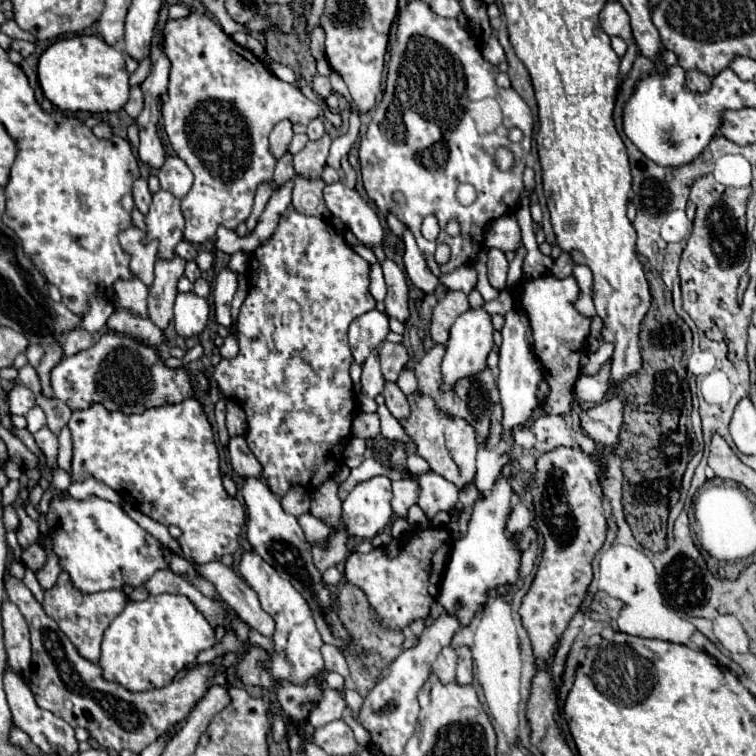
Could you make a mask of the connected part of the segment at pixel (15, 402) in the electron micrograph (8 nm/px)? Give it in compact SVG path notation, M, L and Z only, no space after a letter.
M15 386L11 392L9 392L9 408L11 408L11 414L21 414L25 416L35 404L35 394L25 388L25 386Z

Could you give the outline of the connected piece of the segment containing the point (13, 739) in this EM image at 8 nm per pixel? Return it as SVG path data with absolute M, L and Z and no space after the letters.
M13 727L10 731L9 742L13 745L19 745L25 748L31 743L29 736L17 727Z

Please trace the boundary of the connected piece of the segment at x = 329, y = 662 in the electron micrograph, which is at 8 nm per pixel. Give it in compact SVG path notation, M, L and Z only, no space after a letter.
M323 644L321 654L323 654L323 660L325 660L325 670L333 670L333 672L339 672L341 676L349 678L349 668L347 668L345 656L341 654L339 648L335 648L331 644Z

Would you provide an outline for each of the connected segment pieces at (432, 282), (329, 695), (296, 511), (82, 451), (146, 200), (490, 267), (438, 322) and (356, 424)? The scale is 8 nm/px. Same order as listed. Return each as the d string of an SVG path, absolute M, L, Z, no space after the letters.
M405 226L405 232L403 232L403 242L405 242L405 268L407 268L407 274L411 278L411 282L421 288L425 294L433 294L435 286L439 284L439 278L429 272L429 268L425 268L425 258L423 254L419 252L417 248L417 242L411 234L411 230Z
M327 687L323 692L323 700L319 704L315 704L307 722L313 728L319 728L319 726L323 726L335 718L341 718L343 708L345 708L345 698L335 688Z
M293 486L293 488L281 498L283 510L285 510L287 514L295 516L295 518L299 518L301 514L309 512L309 502L311 502L311 498L309 498L309 494L305 492L305 488L301 488L301 486Z
M189 398L181 404L151 408L141 416L125 416L121 412L105 410L103 404L93 404L87 410L75 410L71 414L69 428L73 436L73 482L83 480L85 476L93 476L99 482L111 486L123 498L131 500L137 510L155 522L165 526L179 526L183 530L179 542L183 554L199 564L221 560L221 550L225 550L225 554L235 554L241 526L245 524L245 510L243 504L237 498L229 498L223 488L213 430L199 400Z
M137 178L133 182L133 200L135 200L135 206L139 208L141 214L145 214L149 210L149 204L151 204L151 192L147 188L147 182L143 178Z
M489 248L489 252L487 252L487 274L489 274L491 286L495 286L497 290L505 290L507 268L509 268L509 262L505 258L505 252L499 248Z
M447 292L445 298L437 302L433 308L433 318L431 318L431 338L437 344L445 344L449 340L449 328L461 316L463 312L469 310L467 294L463 292Z
M359 412L353 420L353 436L357 438L377 438L381 432L379 428L379 414L365 414Z

